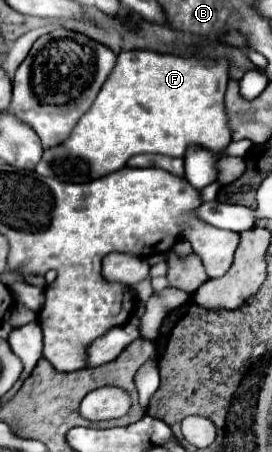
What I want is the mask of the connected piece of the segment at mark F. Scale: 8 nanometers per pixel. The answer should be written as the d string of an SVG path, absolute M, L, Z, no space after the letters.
M125 51L117 57L117 63L103 83L91 109L79 119L71 135L63 145L45 149L43 159L37 163L35 171L43 177L55 177L65 183L87 183L109 175L129 161L129 157L143 153L185 157L187 147L197 145L211 153L223 153L231 143L231 133L227 127L227 115L223 107L223 95L229 81L227 63L207 61L207 59L185 59L175 55L161 55L153 51Z

